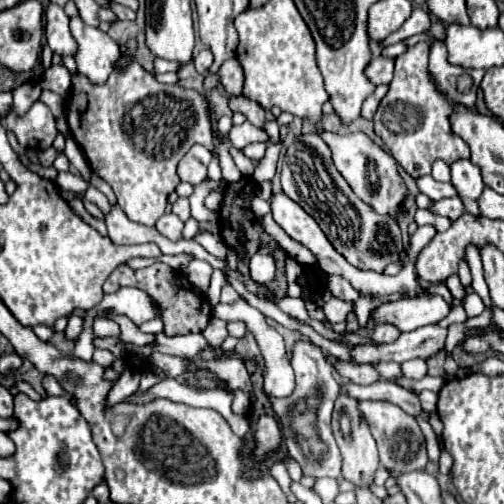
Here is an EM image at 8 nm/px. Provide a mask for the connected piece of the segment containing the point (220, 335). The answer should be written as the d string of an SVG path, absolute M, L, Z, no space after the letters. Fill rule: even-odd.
M213 317L209 321L209 325L207 325L207 329L203 331L203 337L211 345L221 345L225 341L225 337L227 337L227 323L221 321L221 319L217 319L217 317Z

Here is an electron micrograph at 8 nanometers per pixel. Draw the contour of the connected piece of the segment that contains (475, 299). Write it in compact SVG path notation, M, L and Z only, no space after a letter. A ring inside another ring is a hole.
M476 293L468 295L464 300L464 309L468 317L481 314L485 308L482 299Z

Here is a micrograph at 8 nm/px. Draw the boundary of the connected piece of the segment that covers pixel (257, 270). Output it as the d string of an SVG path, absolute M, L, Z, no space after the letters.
M257 252L249 261L250 276L257 283L269 283L275 277L275 259Z

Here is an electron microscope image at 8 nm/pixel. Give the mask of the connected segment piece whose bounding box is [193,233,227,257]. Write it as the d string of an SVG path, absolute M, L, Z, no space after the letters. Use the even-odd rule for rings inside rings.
M197 233L195 237L193 237L199 245L203 245L209 253L213 253L213 255L225 255L227 253L227 247L225 247L225 243L221 241L221 237L219 235L211 235L211 233Z

